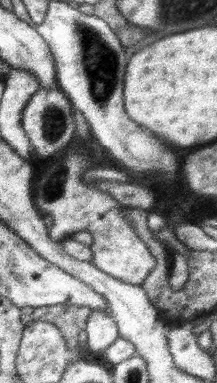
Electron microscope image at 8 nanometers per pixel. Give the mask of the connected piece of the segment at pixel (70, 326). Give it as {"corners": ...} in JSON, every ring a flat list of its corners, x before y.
{"corners":[[55,304,41,307,22,307,21,319,24,326,32,321,44,320,56,324,66,338,68,349,78,346,80,331,85,329,91,309,88,306]]}

